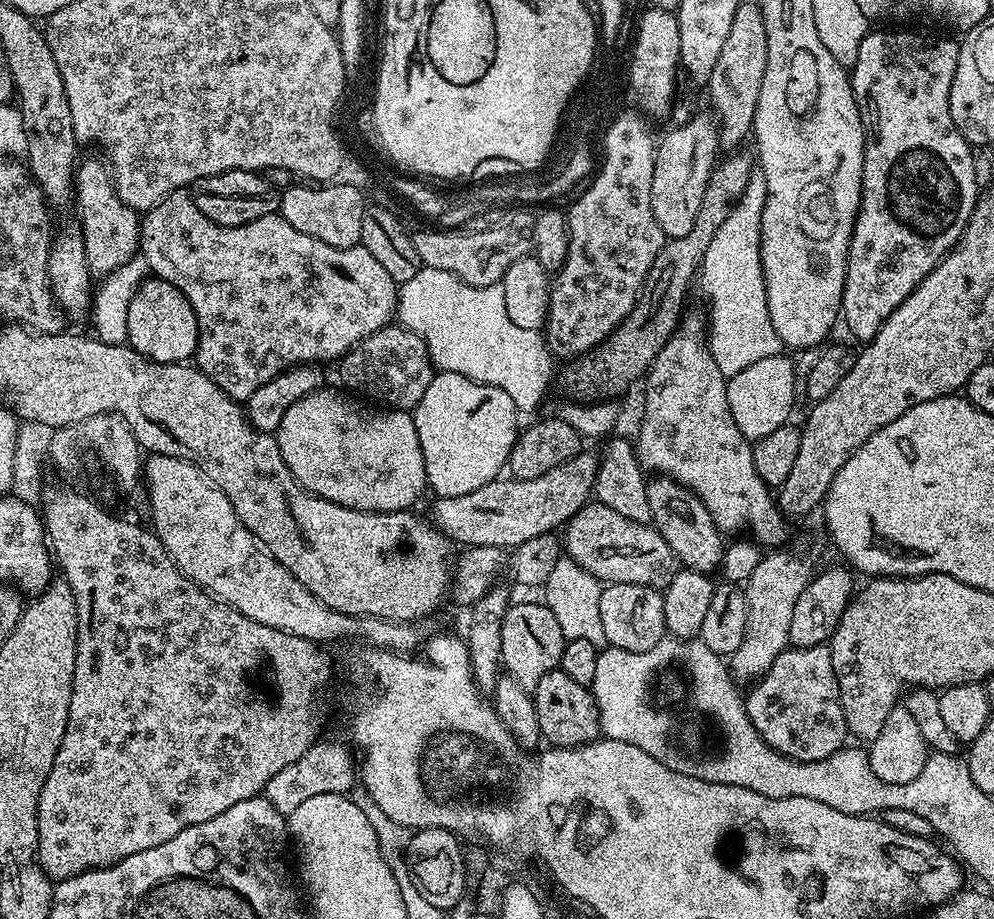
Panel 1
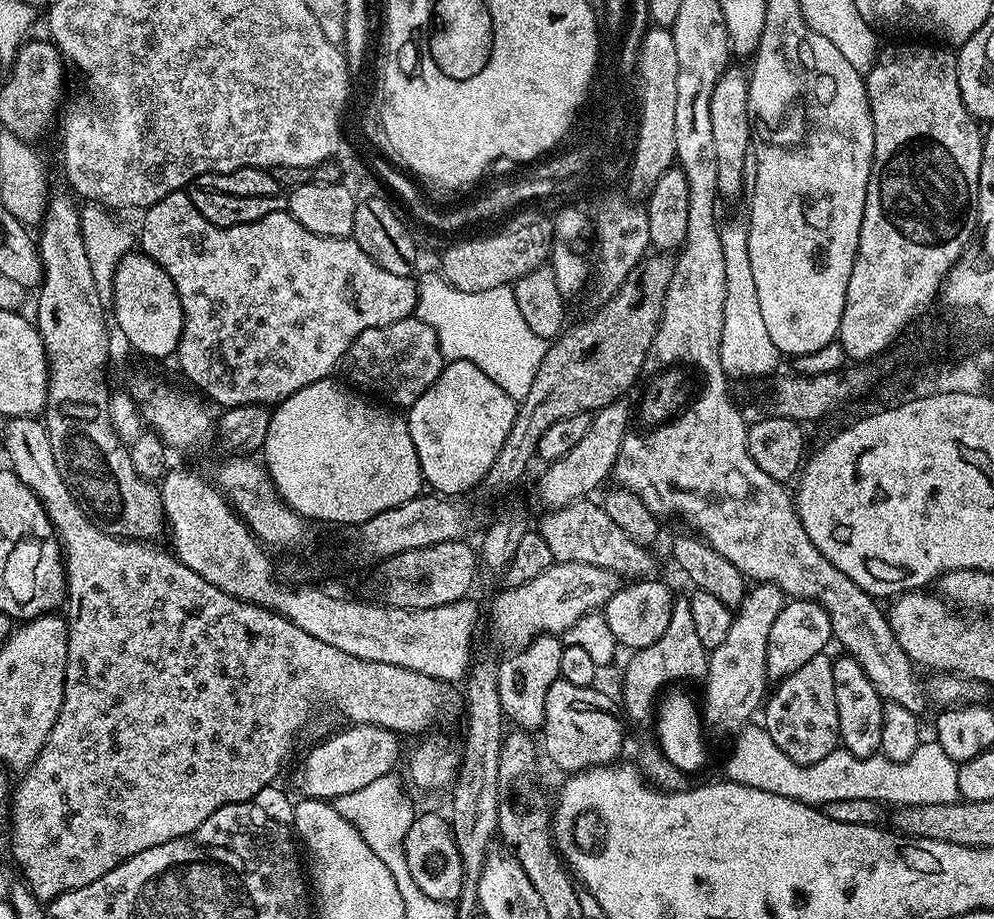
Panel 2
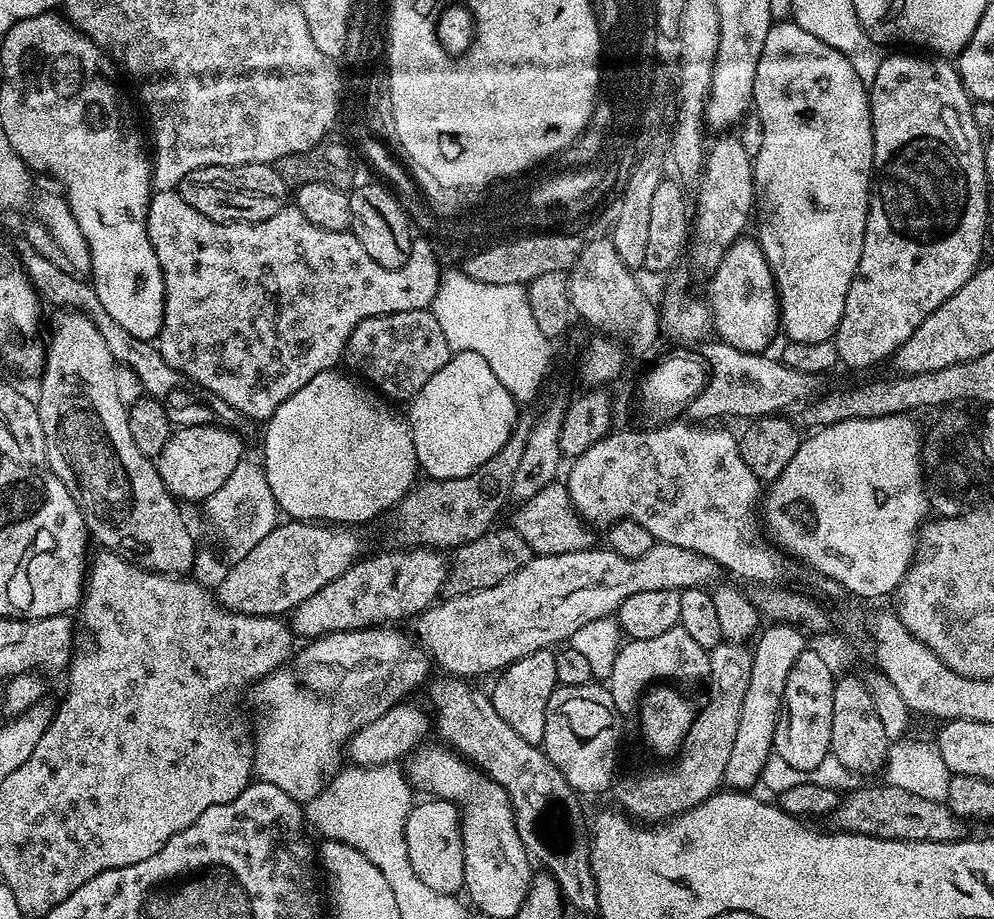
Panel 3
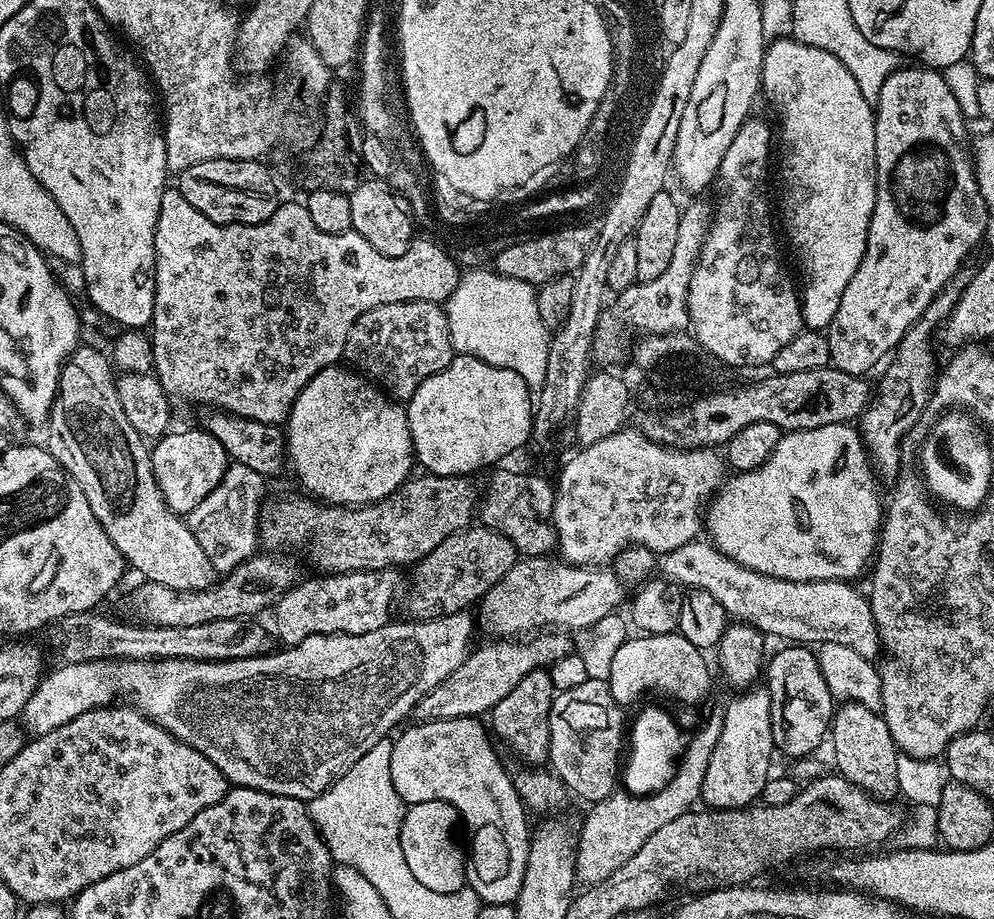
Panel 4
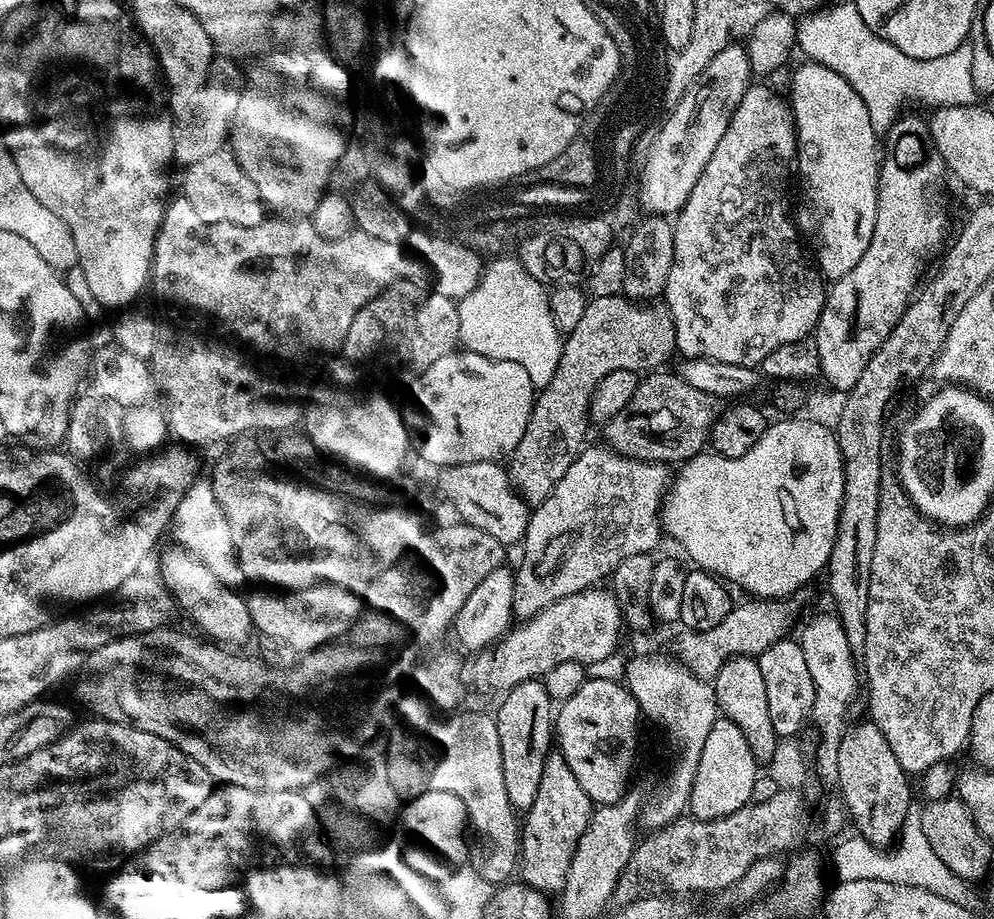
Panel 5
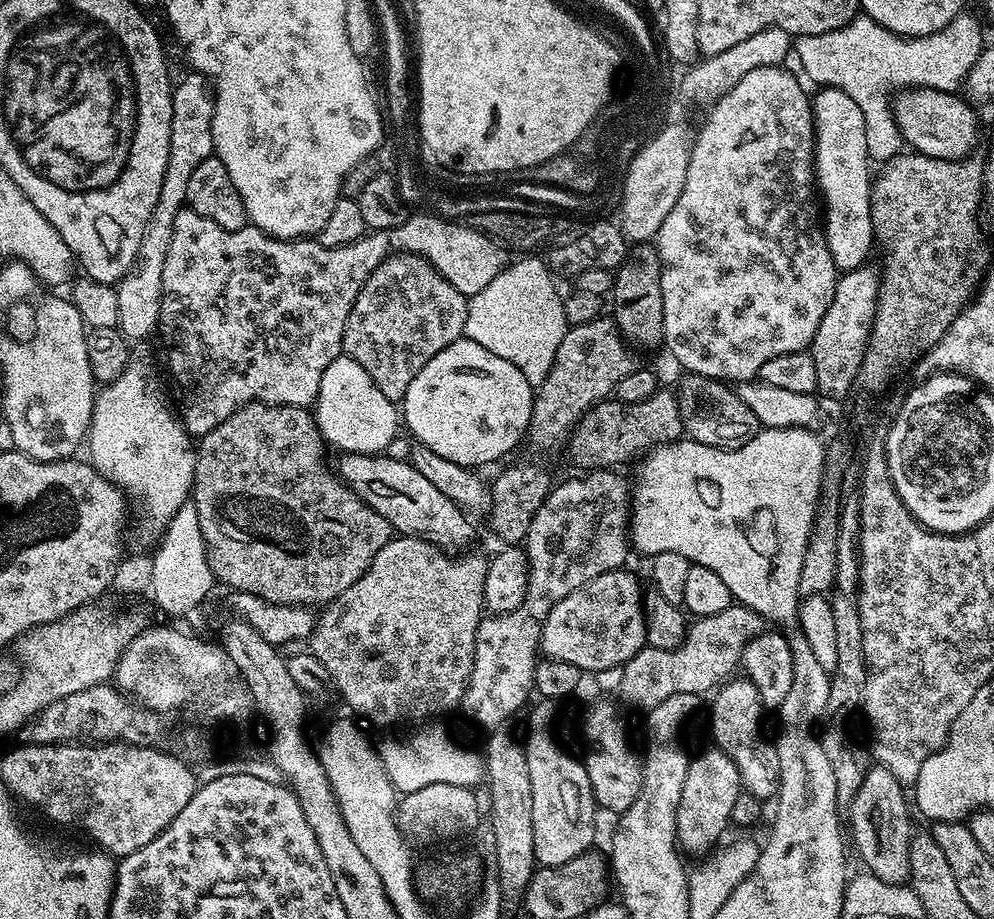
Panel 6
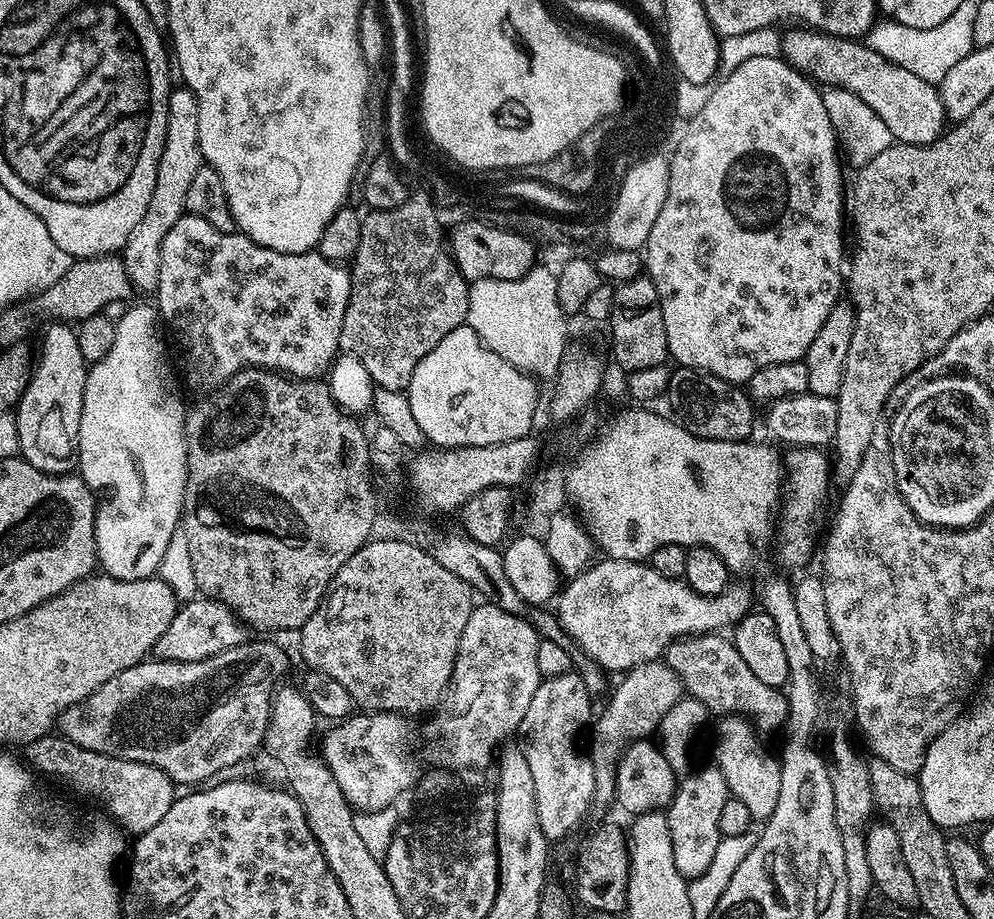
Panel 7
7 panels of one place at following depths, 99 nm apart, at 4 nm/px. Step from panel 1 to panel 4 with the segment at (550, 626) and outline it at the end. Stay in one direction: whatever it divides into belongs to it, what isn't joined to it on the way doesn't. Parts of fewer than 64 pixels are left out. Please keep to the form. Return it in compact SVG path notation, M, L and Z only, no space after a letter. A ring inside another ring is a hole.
M535 668L498 706L494 706L490 713L490 728L497 737L501 736L518 755L523 763L528 766L544 766L549 763L548 751L550 750L550 706L554 689L550 682L550 674L543 668Z

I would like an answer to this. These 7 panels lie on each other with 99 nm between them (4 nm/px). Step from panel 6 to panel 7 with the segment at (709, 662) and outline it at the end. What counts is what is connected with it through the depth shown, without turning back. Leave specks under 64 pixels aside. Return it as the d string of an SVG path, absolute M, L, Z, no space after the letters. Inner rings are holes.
M663 659L639 664L623 675L622 682L611 689L612 697L609 698L604 713L601 716L599 713L591 725L590 759L594 766L594 794L597 805L611 805L616 799L616 771L624 750L638 740L649 739L657 731L666 710L670 710L670 706L674 706L685 695L684 683Z

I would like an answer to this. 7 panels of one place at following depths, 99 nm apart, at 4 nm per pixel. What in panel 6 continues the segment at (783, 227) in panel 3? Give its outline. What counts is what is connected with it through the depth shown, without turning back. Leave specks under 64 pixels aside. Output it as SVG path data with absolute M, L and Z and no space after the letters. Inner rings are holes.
M820 88L811 97L812 117L816 123L816 147L814 149L814 163L816 166L816 187L822 197L822 227L826 246L830 246L830 254L834 258L837 269L841 273L851 272L853 268L861 267L864 260L872 252L874 237L872 234L872 215L870 202L872 201L872 180L868 176L870 159L866 148L866 127L861 109L849 94L836 88Z

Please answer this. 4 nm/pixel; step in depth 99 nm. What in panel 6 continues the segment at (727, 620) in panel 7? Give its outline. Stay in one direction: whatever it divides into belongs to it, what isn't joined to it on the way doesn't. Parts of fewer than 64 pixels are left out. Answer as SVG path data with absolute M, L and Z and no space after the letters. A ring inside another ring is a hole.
M628 570L607 572L574 590L574 594L566 594L554 610L544 617L544 628L540 631L540 652L549 660L570 662L580 668L581 673L595 674L610 667L623 666L634 654L638 654L646 646L646 626L644 625L644 602L642 587Z

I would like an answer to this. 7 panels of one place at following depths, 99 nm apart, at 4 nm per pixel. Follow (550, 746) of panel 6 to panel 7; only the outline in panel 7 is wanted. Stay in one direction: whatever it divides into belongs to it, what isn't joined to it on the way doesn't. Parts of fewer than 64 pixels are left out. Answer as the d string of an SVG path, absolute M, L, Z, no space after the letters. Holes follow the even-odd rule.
M575 671L541 679L526 709L526 718L522 718L518 729L518 740L534 778L538 822L542 822L542 834L546 834L549 842L566 839L583 822L588 807L593 807L596 799L594 766L585 753L584 756L580 753L580 744L576 741L584 723L586 728L593 719L592 700L593 697Z

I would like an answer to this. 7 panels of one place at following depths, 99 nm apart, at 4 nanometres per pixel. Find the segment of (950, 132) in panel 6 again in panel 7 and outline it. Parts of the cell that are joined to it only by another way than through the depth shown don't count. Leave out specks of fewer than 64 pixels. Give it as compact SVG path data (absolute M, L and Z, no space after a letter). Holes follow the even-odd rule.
M803 26L793 29L793 32L785 31L782 36L783 59L800 72L810 74L817 85L845 88L857 95L890 128L893 141L902 144L932 144L939 136L944 135L946 117L937 85L918 78L918 74L910 74L910 70L902 70L902 66L891 64L889 60L882 58L882 54L878 54L859 39L830 36L827 32L818 32Z

